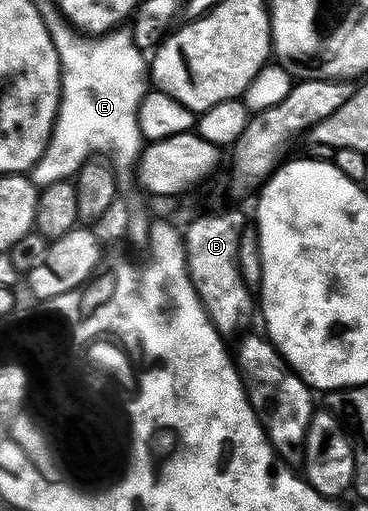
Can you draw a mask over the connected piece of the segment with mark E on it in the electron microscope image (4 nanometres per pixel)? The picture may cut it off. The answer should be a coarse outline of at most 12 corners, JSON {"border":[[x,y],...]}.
{"border":[[56,28],[61,112],[44,189],[143,150],[147,55],[128,30]]}

